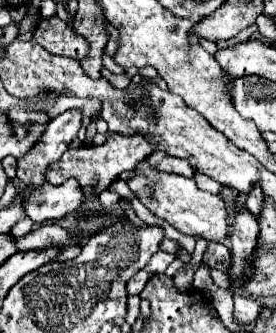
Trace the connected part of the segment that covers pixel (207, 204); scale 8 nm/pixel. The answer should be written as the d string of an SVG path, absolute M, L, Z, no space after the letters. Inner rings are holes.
M141 161L133 169L133 177L127 181L127 185L153 215L157 215L159 219L165 219L177 231L191 235L191 237L203 237L205 241L223 241L225 239L225 235L227 235L225 201L219 195L199 191L193 179L157 171L147 161Z

